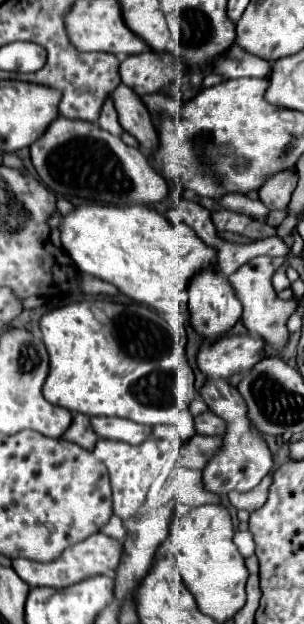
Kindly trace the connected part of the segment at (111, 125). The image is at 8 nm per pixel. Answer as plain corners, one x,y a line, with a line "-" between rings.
108,98
106,102
104,102
104,106
102,106
102,114
100,114
100,120
98,120
98,124
104,128
104,130
108,130
110,134
114,134
114,136
122,136
122,126
120,126
120,122
118,122
118,118
116,118
116,110
114,110
114,104
112,104
112,100

